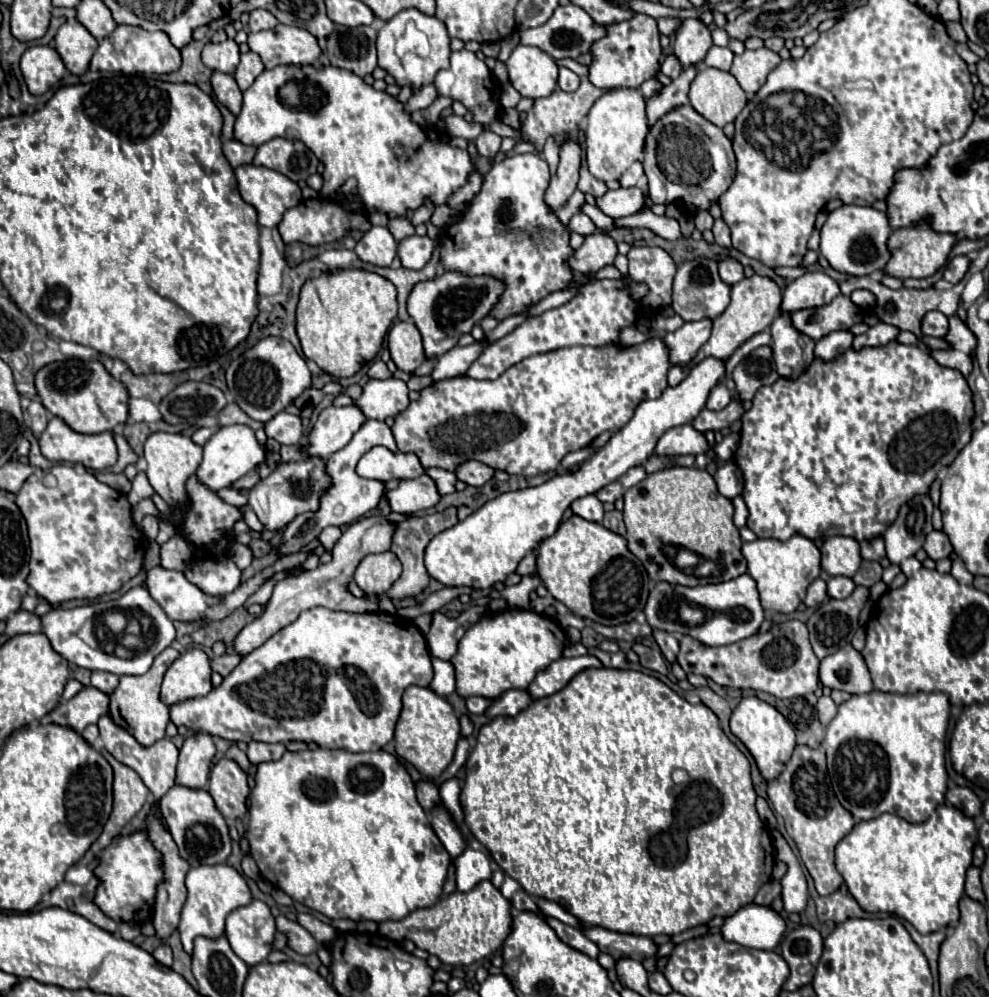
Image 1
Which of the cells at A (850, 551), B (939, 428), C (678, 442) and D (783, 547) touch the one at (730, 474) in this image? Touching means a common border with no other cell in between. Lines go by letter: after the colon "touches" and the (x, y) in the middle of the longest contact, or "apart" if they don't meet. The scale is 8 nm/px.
A: apart
B: touches (741, 475)
C: apart
D: apart

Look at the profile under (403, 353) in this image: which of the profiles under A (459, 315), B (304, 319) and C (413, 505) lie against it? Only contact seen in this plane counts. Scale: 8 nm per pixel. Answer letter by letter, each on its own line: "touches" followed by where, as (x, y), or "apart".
A: touches (420, 336)
B: touches (388, 330)
C: apart

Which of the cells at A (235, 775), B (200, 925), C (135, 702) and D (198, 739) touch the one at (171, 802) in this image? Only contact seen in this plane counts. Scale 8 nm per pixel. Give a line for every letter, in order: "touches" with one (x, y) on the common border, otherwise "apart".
A: touches (216, 806)
B: touches (207, 864)
C: apart
D: touches (190, 788)

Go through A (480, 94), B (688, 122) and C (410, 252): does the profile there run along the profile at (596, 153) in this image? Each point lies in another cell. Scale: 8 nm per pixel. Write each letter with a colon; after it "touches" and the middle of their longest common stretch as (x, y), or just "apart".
A: apart
B: touches (644, 142)
C: apart

